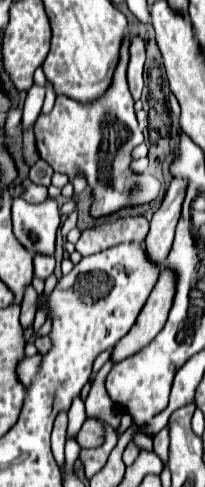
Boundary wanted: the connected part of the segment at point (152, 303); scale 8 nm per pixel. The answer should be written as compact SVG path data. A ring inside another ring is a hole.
M163 266L155 288L151 290L145 302L145 308L137 316L137 322L121 338L121 342L115 344L111 356L115 362L133 356L133 352L139 352L145 344L149 344L149 340L153 340L159 334L159 330L167 322L167 314L171 310L173 296L175 296L175 286L177 286L177 274L171 268Z

